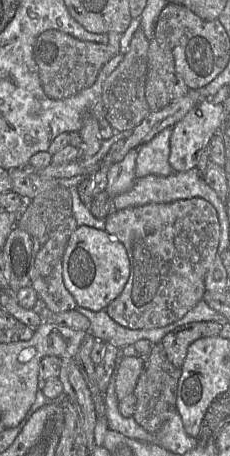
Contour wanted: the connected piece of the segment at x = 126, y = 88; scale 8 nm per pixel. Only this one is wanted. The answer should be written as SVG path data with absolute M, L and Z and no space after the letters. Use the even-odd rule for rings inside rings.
M141 29L137 30L122 60L103 84L102 102L105 118L117 132L132 131L151 112L145 96L149 42L144 32Z

